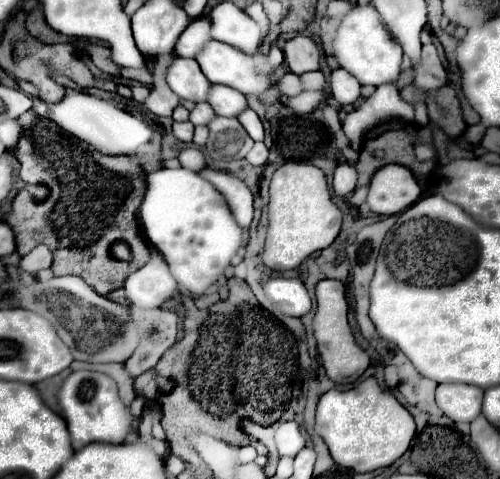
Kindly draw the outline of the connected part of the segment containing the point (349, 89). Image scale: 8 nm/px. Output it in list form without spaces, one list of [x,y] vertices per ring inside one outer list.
[[[339,68],[331,74],[331,92],[337,102],[351,104],[361,96],[361,84],[357,82],[357,78],[353,78],[353,74]]]

